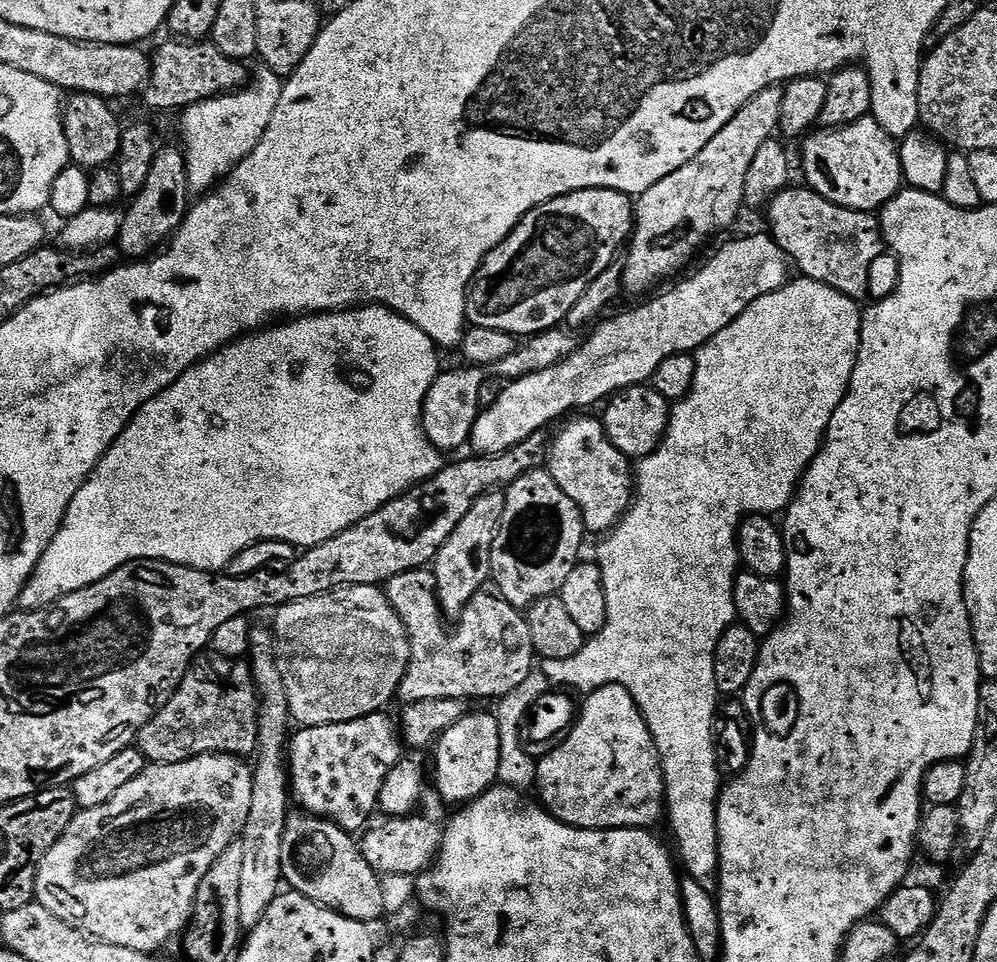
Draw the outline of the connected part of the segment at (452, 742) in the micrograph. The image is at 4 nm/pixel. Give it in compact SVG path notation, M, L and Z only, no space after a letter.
M469 711L439 738L436 750L436 788L441 798L460 806L495 785L499 772L500 730L495 713Z

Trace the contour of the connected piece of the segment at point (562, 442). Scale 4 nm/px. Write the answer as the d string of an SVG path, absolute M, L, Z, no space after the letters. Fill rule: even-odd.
M592 414L573 415L567 421L569 424L557 436L551 437L546 470L554 478L554 482L558 482L558 486L562 486L562 490L569 496L570 502L574 502L578 506L578 510L584 519L585 529L589 533L607 534L619 524L624 513L632 507L634 464L633 461L622 454L622 450L618 450L618 446L614 446L614 442L610 442L610 438L604 429L603 419L596 417L595 420L594 417L588 415Z

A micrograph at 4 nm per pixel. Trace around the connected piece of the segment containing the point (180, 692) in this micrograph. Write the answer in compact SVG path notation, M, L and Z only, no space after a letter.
M205 651L196 657L194 670L185 674L166 706L139 732L136 746L145 761L153 764L173 764L209 752L255 753L259 701L251 663Z

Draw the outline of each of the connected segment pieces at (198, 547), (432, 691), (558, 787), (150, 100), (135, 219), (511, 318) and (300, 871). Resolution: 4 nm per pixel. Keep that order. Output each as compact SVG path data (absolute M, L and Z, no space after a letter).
M366 304L346 308L342 312L305 314L263 330L249 332L225 344L186 370L170 387L158 393L134 414L124 433L112 443L110 450L80 487L74 502L70 502L54 542L50 542L46 554L22 590L19 607L24 610L48 608L55 600L61 600L66 594L74 594L106 578L106 574L132 560L165 560L203 572L220 572L227 569L228 563L239 552L246 550L246 546L254 546L263 540L281 540L293 544L298 550L307 550L362 522L362 518L374 514L374 510L386 506L415 484L421 484L438 474L445 466L445 453L426 438L423 421L424 399L442 371L439 354L438 345L421 328L383 304Z
M420 570L403 572L386 582L388 600L404 620L412 650L410 666L400 683L399 699L413 702L450 698L468 702L471 696L501 698L517 689L534 669L530 626L525 613L506 602L499 591L485 590L474 594L449 636L440 636L427 644L424 635L428 632L430 592L424 589L424 574Z
M607 684L587 693L588 700L579 709L568 733L552 752L539 757L535 787L540 788L539 803L564 824L575 828L647 828L651 829L666 812L664 775L660 755L648 723L635 698L620 684Z
M172 38L169 41L152 56L151 78L142 93L148 107L180 112L190 105L243 89L249 83L248 66L243 61L226 58L210 40L181 41Z
M157 147L156 157L142 190L138 190L138 194L131 197L129 204L132 205L126 210L123 209L118 241L121 253L132 262L151 257L163 248L182 226L193 200L194 193L188 185L188 157L183 147Z
M583 188L577 192L571 192L565 196L559 196L553 200L547 200L545 204L540 204L537 208L532 208L525 216L520 219L507 238L500 243L497 248L490 250L490 254L482 262L482 266L474 274L472 284L468 287L468 324L474 328L485 328L486 330L502 330L509 332L511 336L517 338L531 338L538 332L545 332L551 328L563 325L568 319L570 310L582 294L586 294L586 286L606 270L617 259L616 251L625 247L626 241L631 237L634 227L634 200L624 192L619 192L613 188Z
M303 810L289 815L282 840L281 874L291 891L301 892L323 908L333 908L343 916L373 922L385 915L386 898L381 873L366 862L357 837L333 820Z

